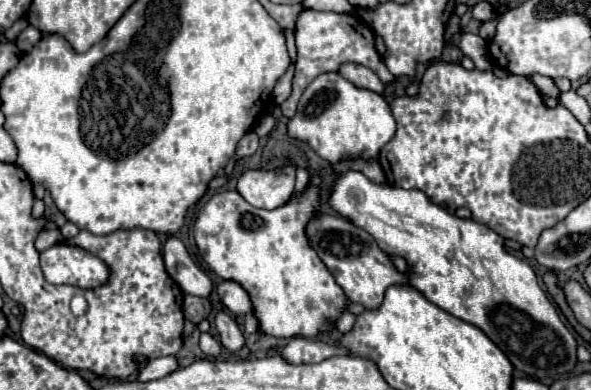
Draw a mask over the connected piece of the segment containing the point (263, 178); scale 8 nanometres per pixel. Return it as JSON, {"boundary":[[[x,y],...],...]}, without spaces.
{"boundary":[[[287,163],[277,171],[249,169],[239,177],[237,191],[255,207],[275,209],[283,205],[295,187],[295,165]]]}

